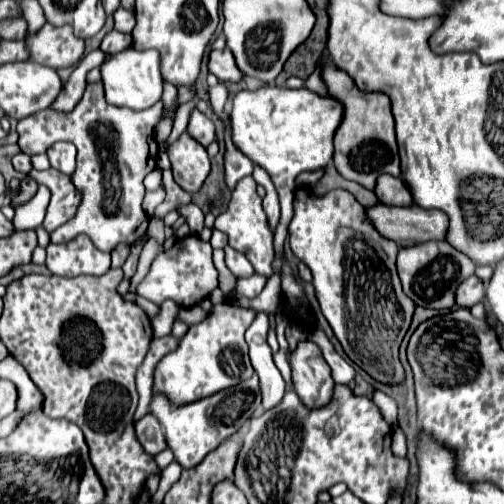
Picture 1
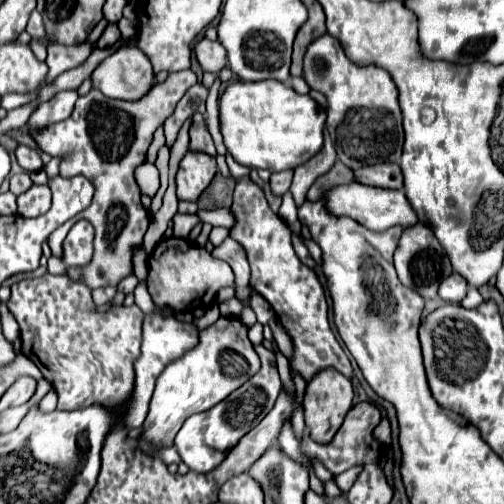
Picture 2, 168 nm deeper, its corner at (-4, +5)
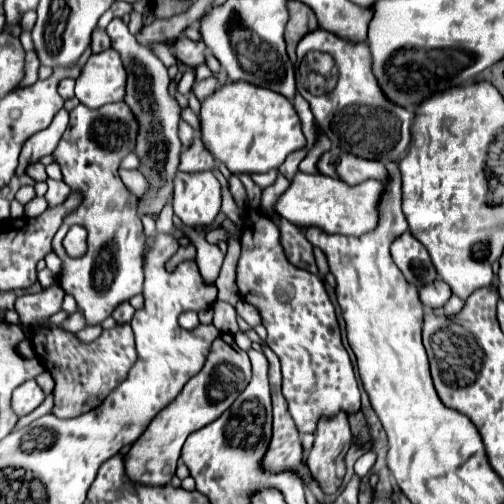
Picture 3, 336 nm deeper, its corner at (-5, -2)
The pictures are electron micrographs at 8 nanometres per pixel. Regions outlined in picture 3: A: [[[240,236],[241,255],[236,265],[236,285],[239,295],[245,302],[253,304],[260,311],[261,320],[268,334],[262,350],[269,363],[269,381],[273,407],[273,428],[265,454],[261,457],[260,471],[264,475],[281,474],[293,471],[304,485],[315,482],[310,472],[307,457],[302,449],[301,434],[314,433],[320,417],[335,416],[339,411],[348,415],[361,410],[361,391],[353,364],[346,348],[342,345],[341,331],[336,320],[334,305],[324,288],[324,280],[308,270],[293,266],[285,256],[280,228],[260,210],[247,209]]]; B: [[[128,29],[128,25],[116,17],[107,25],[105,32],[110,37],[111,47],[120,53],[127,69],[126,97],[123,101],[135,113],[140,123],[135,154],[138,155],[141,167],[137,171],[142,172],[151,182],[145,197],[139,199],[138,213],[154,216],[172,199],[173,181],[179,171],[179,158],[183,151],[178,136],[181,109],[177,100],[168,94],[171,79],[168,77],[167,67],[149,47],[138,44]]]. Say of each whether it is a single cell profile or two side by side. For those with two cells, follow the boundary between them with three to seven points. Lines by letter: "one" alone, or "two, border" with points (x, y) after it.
A: two, border (266, 345), (278, 358), (282, 379), (281, 391), (287, 401), (288, 413), (301, 433)
B: one

